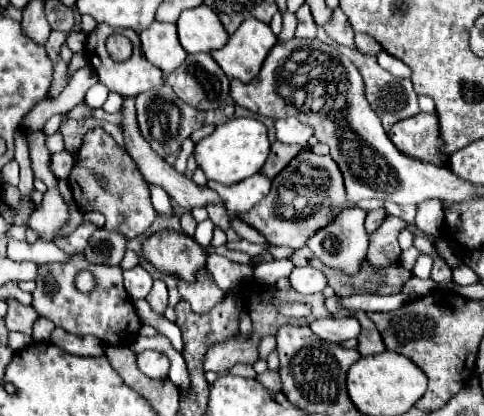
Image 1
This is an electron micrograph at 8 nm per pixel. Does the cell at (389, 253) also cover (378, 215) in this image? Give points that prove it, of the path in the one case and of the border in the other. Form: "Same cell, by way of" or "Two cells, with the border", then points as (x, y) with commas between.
Two cells, with the border (369, 234), (374, 233), (383, 224), (383, 221), (385, 221), (388, 214)

